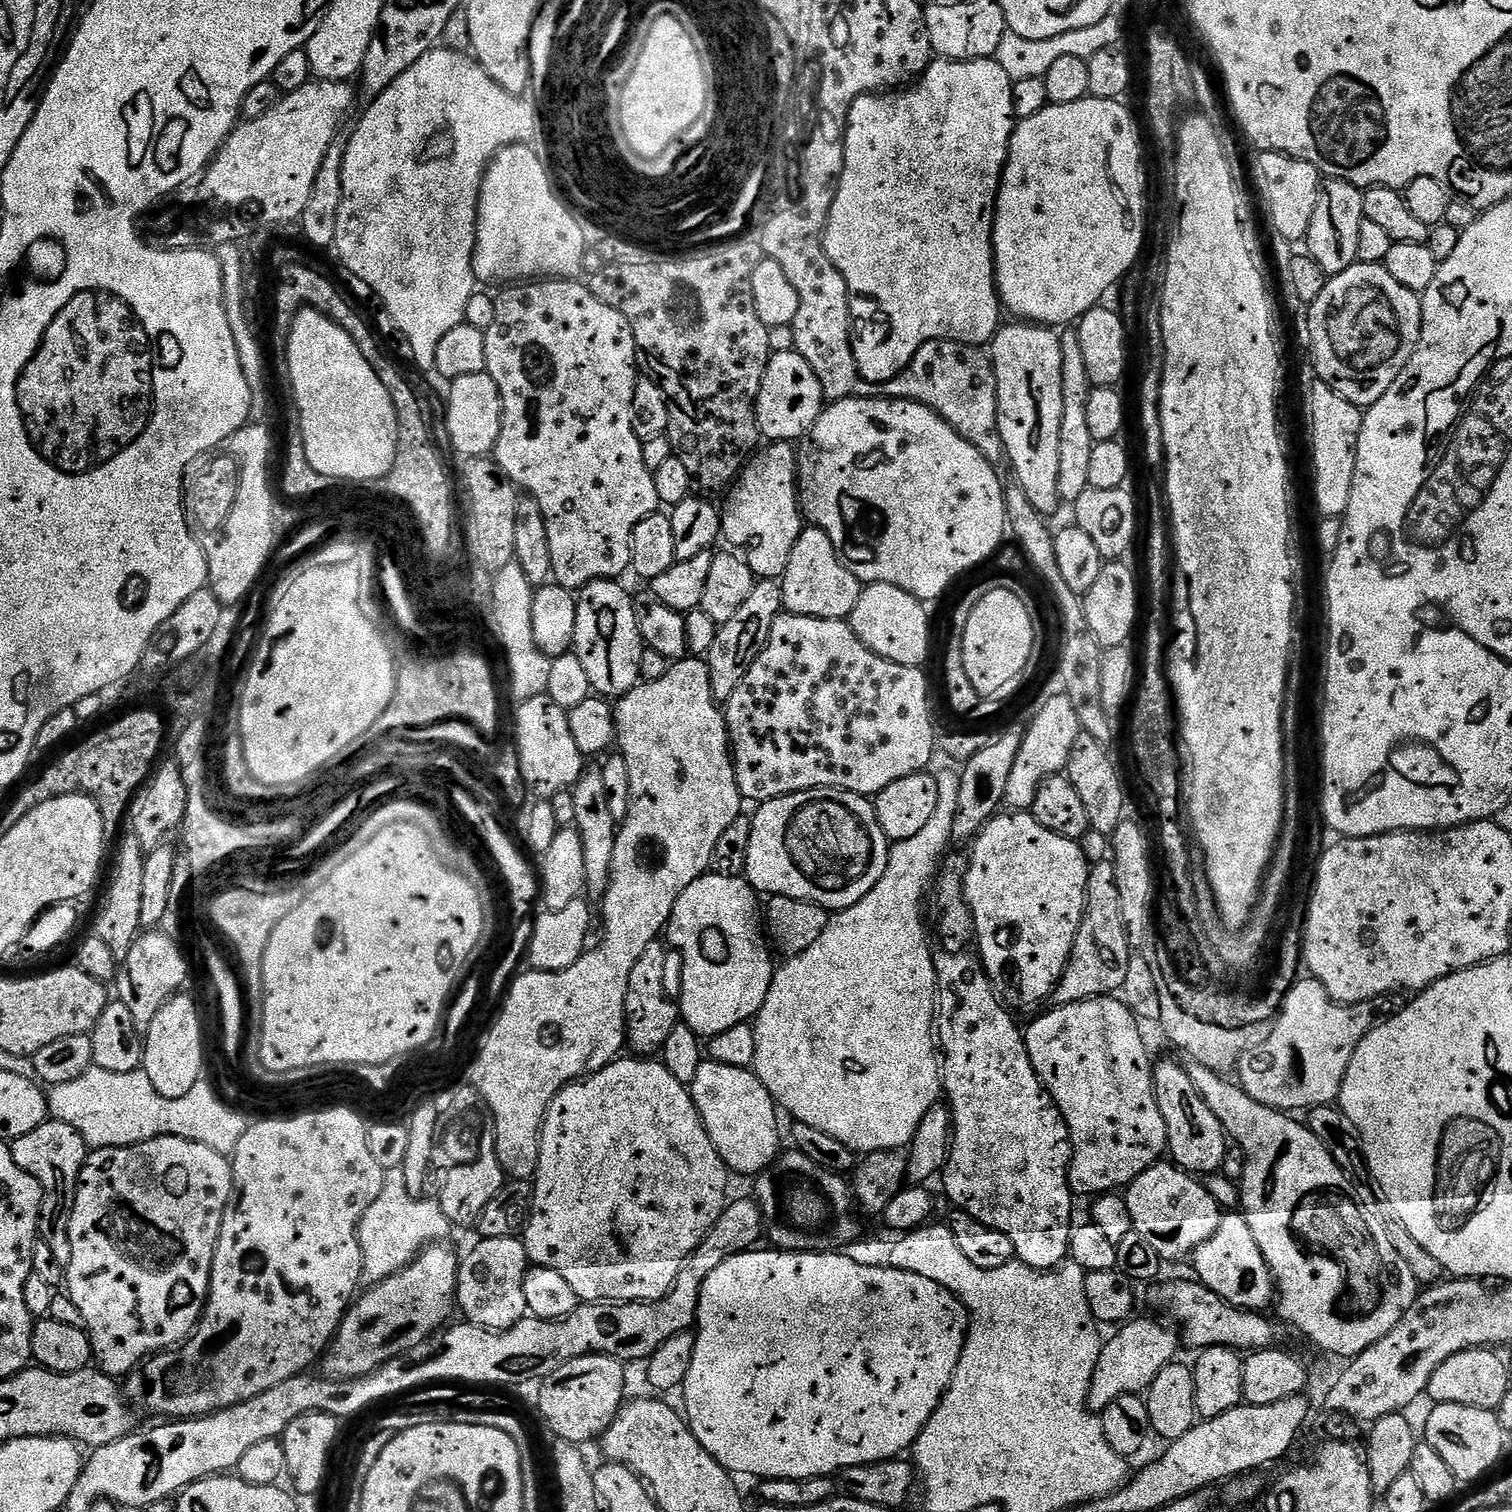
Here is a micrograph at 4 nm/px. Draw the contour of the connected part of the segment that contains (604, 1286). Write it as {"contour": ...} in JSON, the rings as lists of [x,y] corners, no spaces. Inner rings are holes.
{"contour":[[[617,1058],[591,1076],[568,1084],[550,1102],[540,1131],[540,1161],[532,1189],[532,1216],[522,1233],[529,1261],[535,1267],[555,1270],[557,1274],[562,1274],[562,1278],[566,1278],[568,1285],[574,1289],[577,1301],[585,1304],[647,1302],[663,1298],[676,1285],[678,1274],[684,1269],[684,1263],[688,1261],[692,1251],[708,1237],[709,1230],[724,1213],[726,1201],[729,1199],[730,1173],[718,1150],[714,1150],[710,1134],[706,1134],[702,1118],[692,1101],[689,1085],[678,1082],[678,1078],[674,1078],[674,1074],[670,1074],[670,1070],[666,1070],[666,1066],[659,1059],[624,1059]]]}

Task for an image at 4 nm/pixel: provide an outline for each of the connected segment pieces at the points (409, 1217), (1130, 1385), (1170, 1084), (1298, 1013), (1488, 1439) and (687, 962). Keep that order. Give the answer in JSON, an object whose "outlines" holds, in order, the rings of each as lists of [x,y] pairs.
{"outlines":[[[[403,1167],[389,1168],[384,1173],[382,1194],[374,1198],[374,1206],[366,1210],[360,1220],[362,1246],[362,1276],[365,1281],[379,1282],[408,1267],[425,1248],[447,1241],[454,1226],[442,1214],[442,1206],[435,1199],[412,1196],[406,1190]]],[[[1132,1318],[1123,1326],[1117,1327],[1112,1337],[1103,1341],[1100,1349],[1100,1357],[1098,1358],[1098,1366],[1094,1370],[1094,1378],[1090,1382],[1090,1394],[1088,1395],[1089,1412],[1102,1413],[1106,1410],[1106,1406],[1110,1406],[1110,1402],[1114,1402],[1114,1398],[1122,1398],[1123,1396],[1135,1396],[1137,1394],[1147,1393],[1148,1388],[1154,1382],[1154,1378],[1158,1378],[1158,1374],[1168,1364],[1173,1363],[1177,1359],[1176,1356],[1176,1340],[1178,1344],[1178,1336],[1175,1331],[1167,1332],[1161,1321],[1156,1320],[1136,1320]]],[[[1157,1059],[1152,1070],[1152,1085],[1158,1110],[1162,1110],[1162,1122],[1166,1122],[1166,1152],[1171,1163],[1189,1174],[1219,1173],[1223,1169],[1224,1156],[1228,1153],[1230,1140],[1222,1122],[1218,1122],[1214,1110],[1206,1106],[1194,1082],[1190,1082],[1187,1067],[1183,1063],[1175,1064],[1172,1060]]],[[[1300,978],[1285,997],[1271,1025],[1272,1033],[1265,1038],[1264,1045],[1257,1052],[1245,1051],[1241,1055],[1238,1061],[1238,1083],[1246,1094],[1250,1094],[1250,1098],[1254,1098],[1254,1102],[1277,1108],[1279,1112],[1296,1114],[1299,1108],[1311,1110],[1335,1105],[1340,1099],[1342,1082],[1346,1078],[1350,1058],[1354,1058],[1354,1050],[1358,1050],[1358,1042],[1362,1042],[1362,1038],[1366,1038],[1366,1034],[1370,1034],[1370,1030],[1380,1021],[1404,1009],[1408,1001],[1407,995],[1389,994],[1357,1004],[1339,1004],[1334,998],[1330,998],[1322,982]]],[[[1438,1404],[1431,1409],[1428,1421],[1422,1428],[1423,1439],[1454,1470],[1457,1481],[1483,1481],[1488,1471],[1500,1460],[1504,1452],[1504,1427],[1498,1422],[1495,1411],[1491,1408],[1475,1408],[1474,1406],[1458,1406],[1457,1404]]],[[[699,876],[674,902],[674,910],[668,919],[667,943],[680,951],[684,969],[680,972],[680,996],[678,1003],[683,1023],[690,1026],[701,1038],[711,1038],[730,1030],[730,1026],[749,1023],[762,1010],[766,994],[770,994],[770,982],[774,971],[769,941],[762,931],[762,900],[747,879],[735,876]]]]}

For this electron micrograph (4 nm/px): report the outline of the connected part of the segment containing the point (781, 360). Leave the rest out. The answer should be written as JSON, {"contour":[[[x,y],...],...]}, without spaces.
{"contour":[[[794,350],[773,352],[769,356],[766,374],[756,399],[756,425],[760,428],[761,437],[772,442],[799,441],[812,429],[825,404],[818,374],[810,370],[810,362],[806,362],[806,358]]]}

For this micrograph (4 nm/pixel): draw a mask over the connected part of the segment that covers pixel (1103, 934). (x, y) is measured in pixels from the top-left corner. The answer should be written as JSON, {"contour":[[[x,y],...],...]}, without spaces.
{"contour":[[[1107,859],[1100,864],[1091,865],[1088,869],[1084,917],[1080,923],[1078,938],[1074,942],[1074,950],[1070,954],[1066,970],[1060,975],[1060,980],[1056,984],[1055,1003],[1057,1005],[1073,1004],[1095,996],[1110,996],[1119,993],[1122,982],[1126,982],[1126,966],[1132,955],[1134,955],[1134,949],[1128,943],[1128,935],[1122,922],[1122,902],[1116,885],[1116,866],[1111,859]]]}

